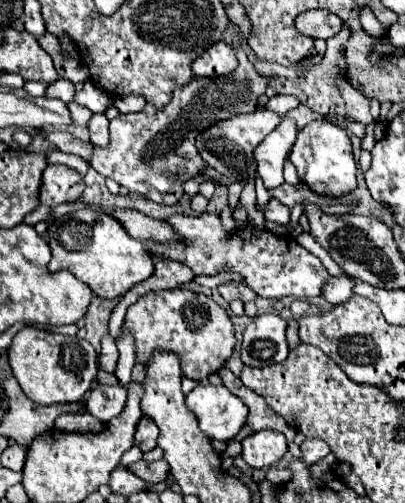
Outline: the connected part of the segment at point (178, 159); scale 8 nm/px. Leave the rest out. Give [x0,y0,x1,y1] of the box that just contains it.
[92,48,266,206]

